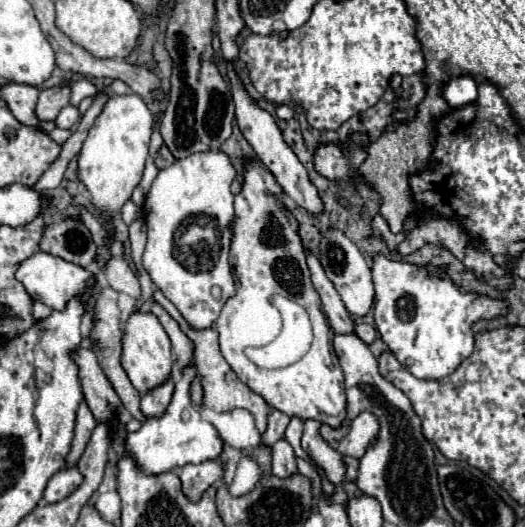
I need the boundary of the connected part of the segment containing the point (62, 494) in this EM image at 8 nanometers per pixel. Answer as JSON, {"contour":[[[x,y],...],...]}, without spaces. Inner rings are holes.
{"contour":[[[73,466],[73,468],[63,468],[61,472],[57,472],[57,474],[49,480],[43,498],[45,498],[47,502],[51,502],[51,504],[53,504],[53,502],[59,502],[59,500],[67,498],[75,488],[79,488],[81,482],[83,482],[83,476],[81,476],[81,472],[79,472],[75,466]]]}

